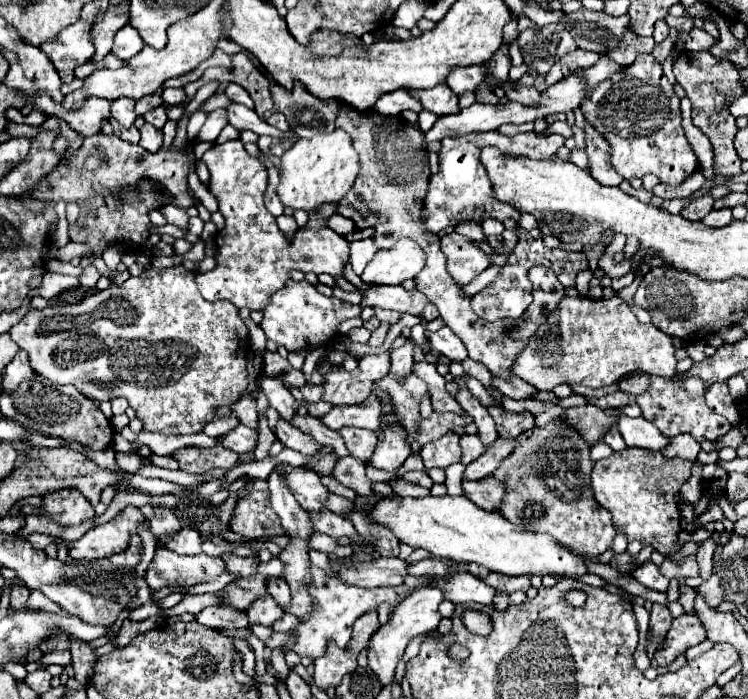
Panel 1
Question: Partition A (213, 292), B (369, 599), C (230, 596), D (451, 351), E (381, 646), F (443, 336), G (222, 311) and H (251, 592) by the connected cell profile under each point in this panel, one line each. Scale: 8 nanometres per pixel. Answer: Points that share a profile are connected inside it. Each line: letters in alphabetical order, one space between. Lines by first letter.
A
B
C H
D F
E
G

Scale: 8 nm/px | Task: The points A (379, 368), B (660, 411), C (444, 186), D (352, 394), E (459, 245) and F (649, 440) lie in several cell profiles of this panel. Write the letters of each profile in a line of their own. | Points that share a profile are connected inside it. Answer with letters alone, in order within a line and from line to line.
A D
B
C
E
F

